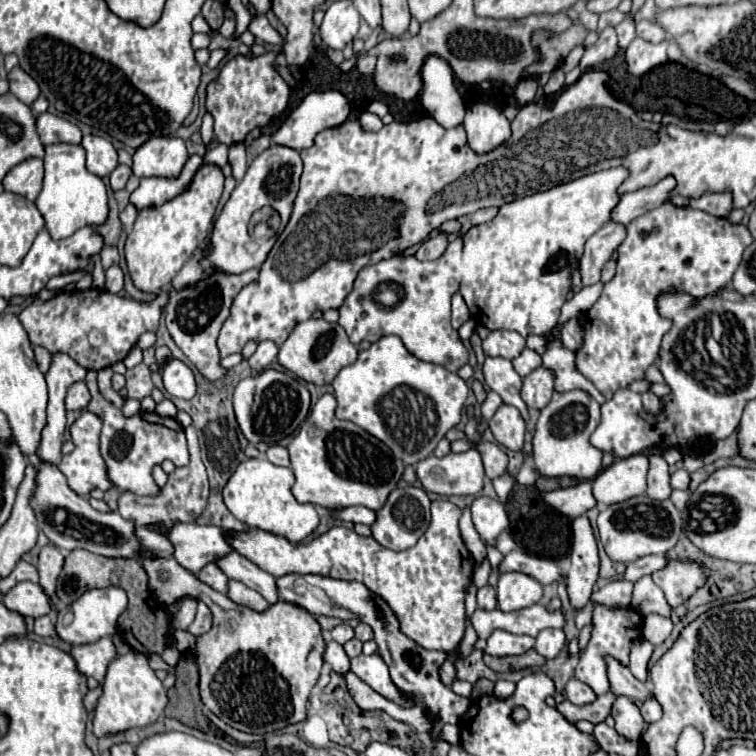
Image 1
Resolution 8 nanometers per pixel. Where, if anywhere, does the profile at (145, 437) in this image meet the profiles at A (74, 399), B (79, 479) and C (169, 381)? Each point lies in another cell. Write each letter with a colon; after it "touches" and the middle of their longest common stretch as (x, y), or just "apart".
A: touches (90, 393)
B: touches (98, 445)
C: apart

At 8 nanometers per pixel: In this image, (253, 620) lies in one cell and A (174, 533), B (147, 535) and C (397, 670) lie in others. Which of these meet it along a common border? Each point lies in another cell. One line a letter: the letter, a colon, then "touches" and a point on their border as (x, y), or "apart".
A: touches (184, 567)
B: touches (159, 554)
C: touches (298, 606)

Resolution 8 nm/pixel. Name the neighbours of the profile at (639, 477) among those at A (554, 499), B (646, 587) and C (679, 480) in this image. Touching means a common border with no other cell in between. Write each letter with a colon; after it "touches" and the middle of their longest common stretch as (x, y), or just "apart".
A: touches (593, 494)
B: apart
C: apart

